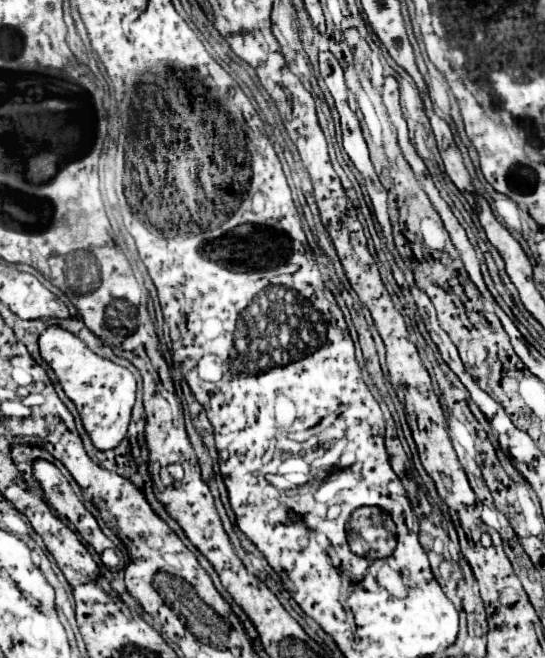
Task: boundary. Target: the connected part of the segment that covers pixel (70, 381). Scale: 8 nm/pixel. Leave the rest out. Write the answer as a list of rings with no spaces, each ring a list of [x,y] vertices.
[[[52,325],[40,335],[40,355],[54,369],[64,393],[74,401],[84,429],[90,435],[96,449],[108,451],[120,445],[126,437],[130,423],[130,411],[136,401],[136,379],[134,375],[110,359],[92,353],[76,335]]]

